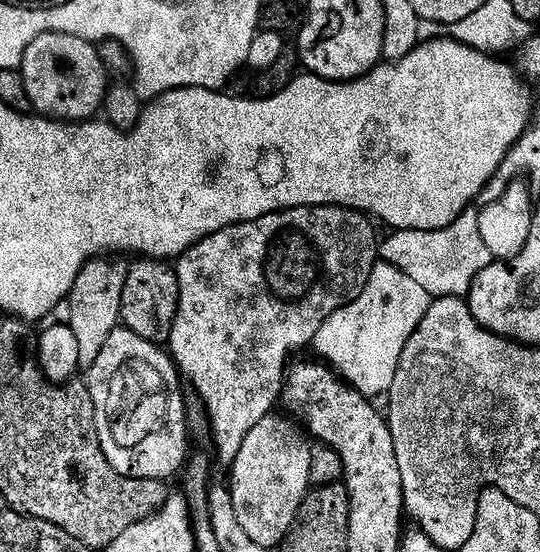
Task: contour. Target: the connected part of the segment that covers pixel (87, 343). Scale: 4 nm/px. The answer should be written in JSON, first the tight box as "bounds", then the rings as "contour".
{"bounds":[68,257,130,368],"contour":[[[109,257],[94,259],[79,273],[71,289],[68,301],[71,305],[71,321],[68,327],[79,340],[79,361],[82,368],[89,368],[98,359],[107,337],[121,323],[121,302],[123,285],[127,281],[130,264],[125,261],[114,261]]]}

